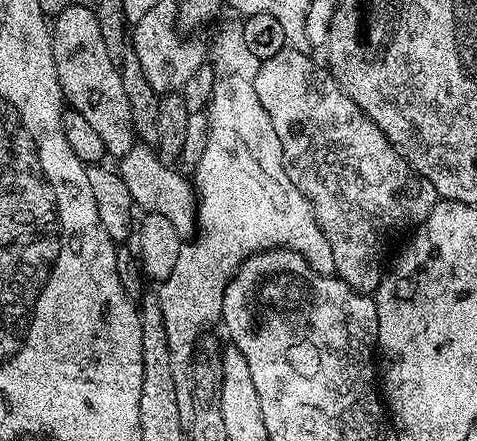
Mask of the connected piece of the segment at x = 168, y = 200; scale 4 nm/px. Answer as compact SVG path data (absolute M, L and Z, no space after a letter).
M137 143L125 155L118 158L117 172L120 179L129 187L129 195L136 206L139 205L144 214L163 215L173 223L174 230L183 239L196 236L199 220L199 203L197 190L190 180L187 181L170 164L163 164L156 156L156 150L150 145Z

